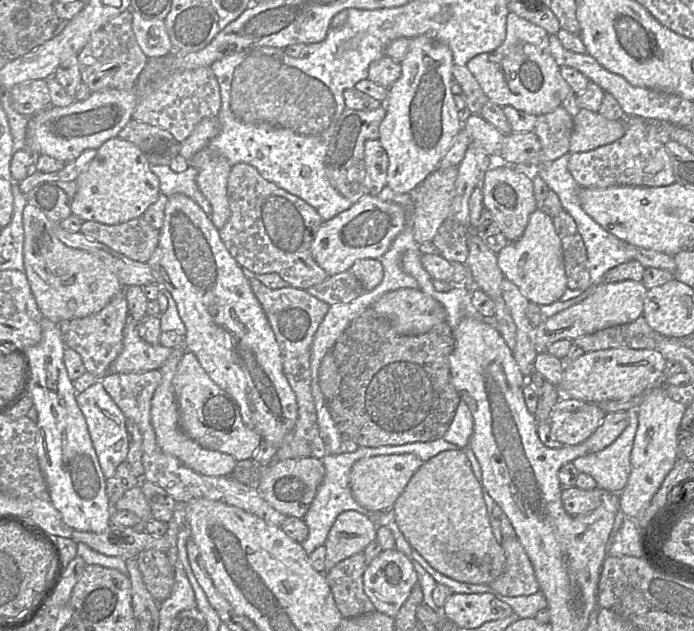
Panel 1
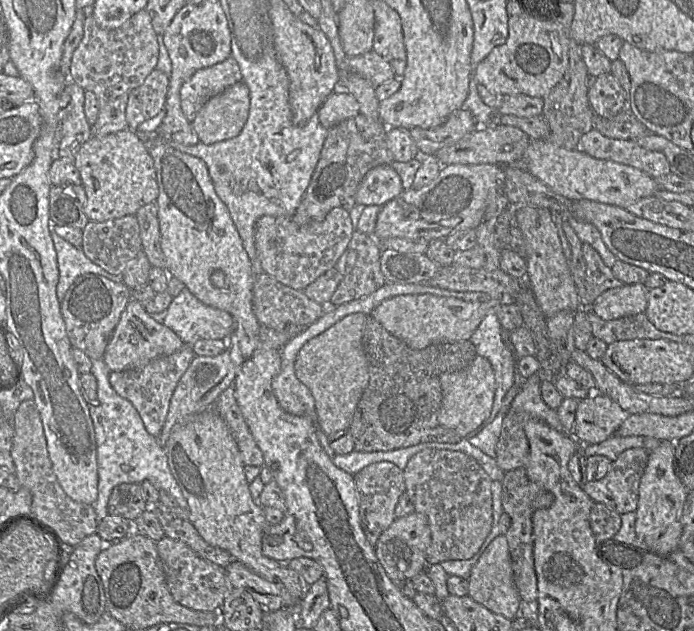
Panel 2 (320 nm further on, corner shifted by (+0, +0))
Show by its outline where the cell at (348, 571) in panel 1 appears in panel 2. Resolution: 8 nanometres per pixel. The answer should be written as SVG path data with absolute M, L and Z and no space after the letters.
M382 461L369 464L353 475L358 495L359 518L368 542L375 546L380 535L396 519L395 507L405 492L403 471L392 462Z

